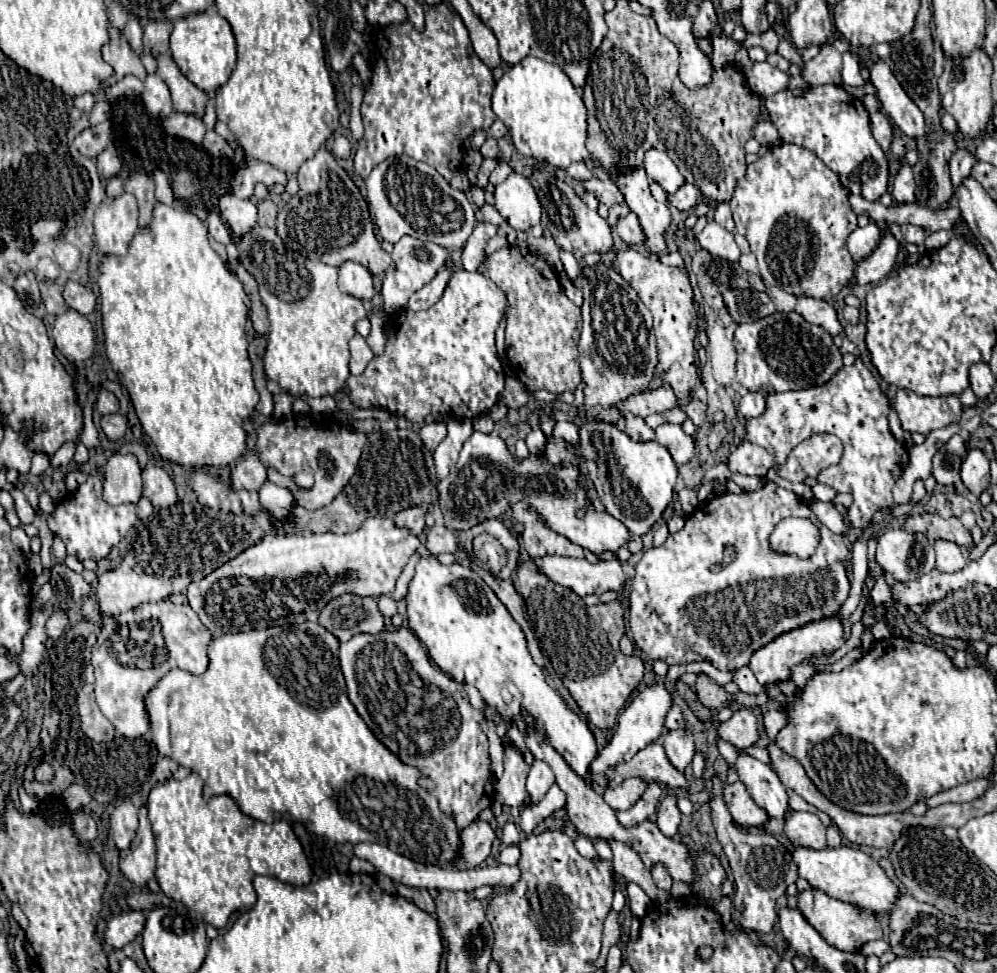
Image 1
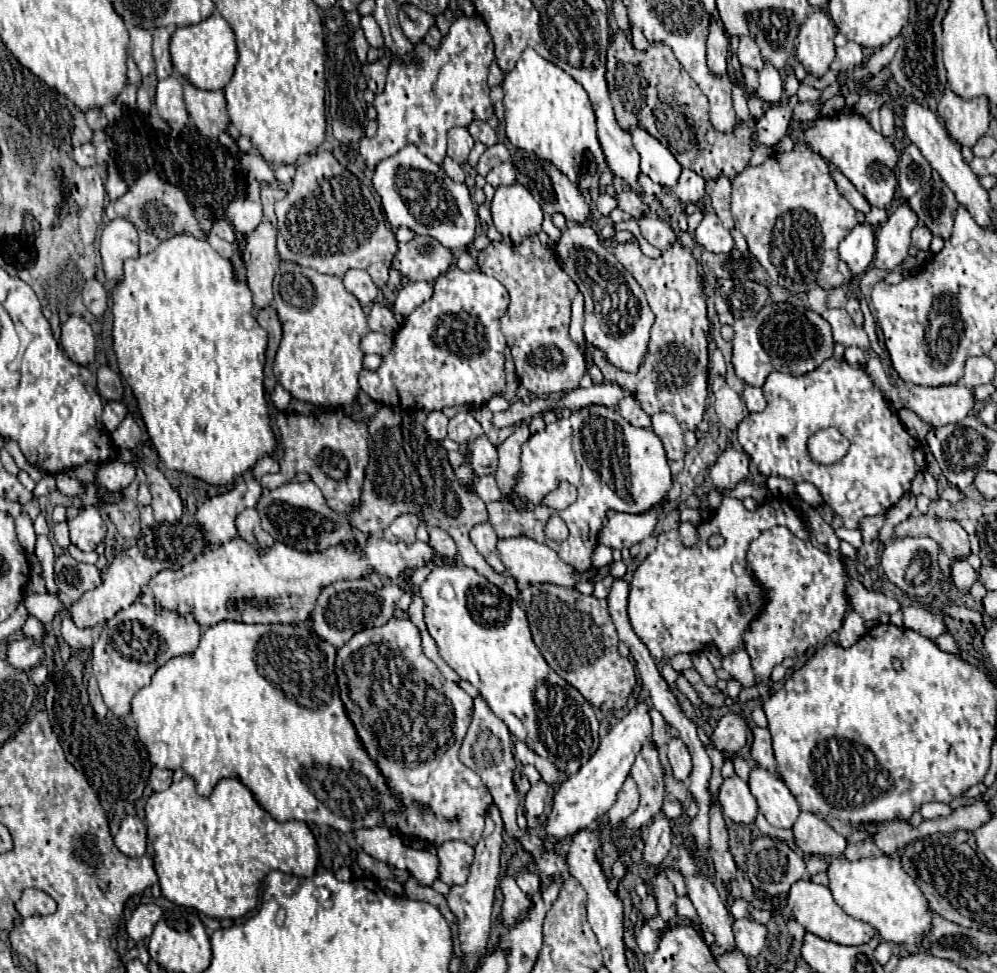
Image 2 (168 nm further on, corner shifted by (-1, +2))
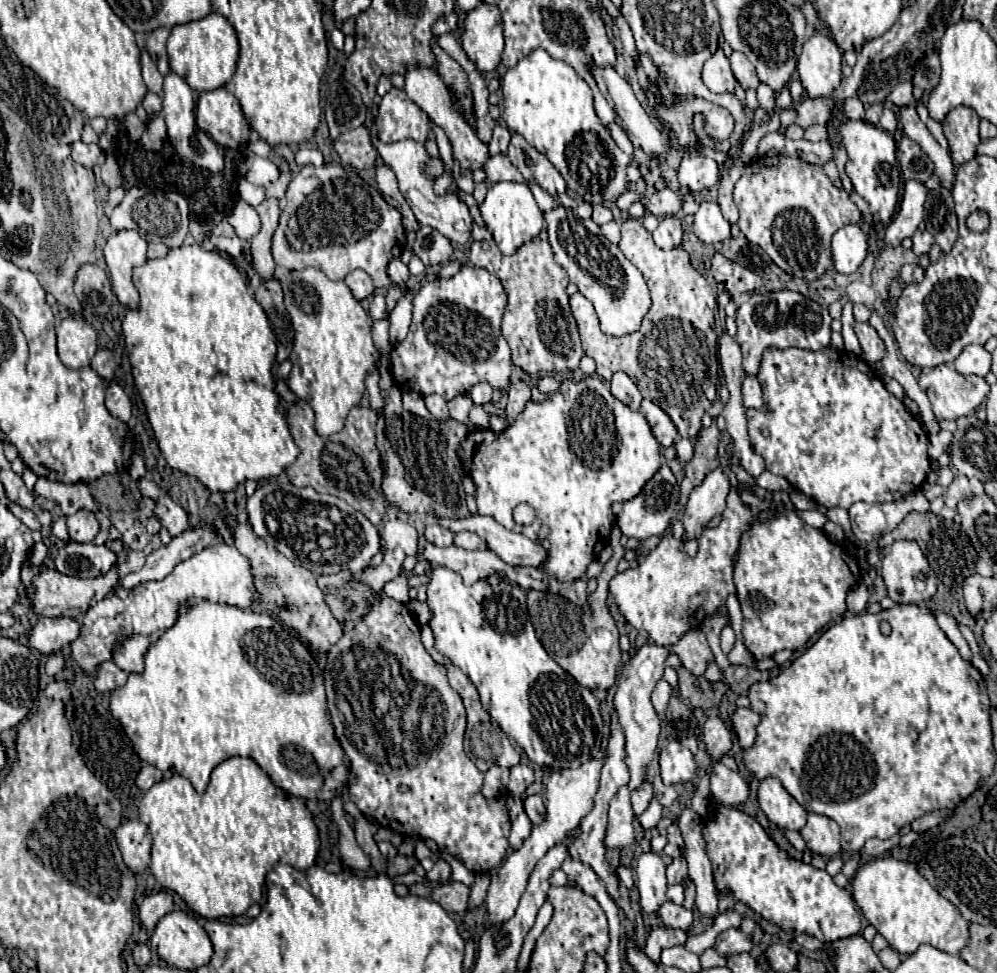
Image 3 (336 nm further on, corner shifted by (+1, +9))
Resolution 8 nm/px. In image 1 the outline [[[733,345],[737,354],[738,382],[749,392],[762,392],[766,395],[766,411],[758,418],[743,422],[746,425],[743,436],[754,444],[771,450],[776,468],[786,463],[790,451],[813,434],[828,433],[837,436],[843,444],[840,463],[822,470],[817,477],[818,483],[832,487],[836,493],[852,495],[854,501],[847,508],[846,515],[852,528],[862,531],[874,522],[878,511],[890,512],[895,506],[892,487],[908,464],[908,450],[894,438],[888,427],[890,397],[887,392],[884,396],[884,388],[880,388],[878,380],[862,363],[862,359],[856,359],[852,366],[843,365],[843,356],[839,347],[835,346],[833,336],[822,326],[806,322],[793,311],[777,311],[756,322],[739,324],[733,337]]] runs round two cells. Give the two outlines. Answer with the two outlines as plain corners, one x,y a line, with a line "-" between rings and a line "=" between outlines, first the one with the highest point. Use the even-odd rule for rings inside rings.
777,311
756,322
739,324
733,337
733,345
737,354
736,378
749,392
762,392
767,395
771,392
797,391
823,386
843,367
843,356
839,347
835,346
833,336
822,326
806,322
802,316
793,311
=
856,359
852,366
845,366
836,371
832,380
824,383
823,386
808,387
804,390
771,392
766,395
766,411
758,418
751,418
744,421
746,432
743,436
762,448
771,450
775,457
775,467
779,468
787,461
787,457
798,444
810,438
813,434
828,433
837,436
843,444
843,454
840,463
822,470
817,477
820,484
825,484
836,490
836,493
847,493
852,495
853,502
847,508
846,519
852,528
860,531
874,522
875,514
878,511
890,512
895,506
893,501
892,487
900,478
904,468
908,464
908,450
892,435
888,427
888,415
890,412
890,397
887,392
884,396
884,388
880,388
878,380
870,369
862,363
862,359

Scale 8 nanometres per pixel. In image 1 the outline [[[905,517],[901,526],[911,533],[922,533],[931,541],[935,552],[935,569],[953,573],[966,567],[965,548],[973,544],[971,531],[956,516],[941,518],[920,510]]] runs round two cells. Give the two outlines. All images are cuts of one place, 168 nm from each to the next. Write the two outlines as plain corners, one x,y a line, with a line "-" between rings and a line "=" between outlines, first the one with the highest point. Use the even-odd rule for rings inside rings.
920,510
920,514
916,513
917,511
914,511
901,522
901,526
908,532
922,533
926,535
928,541
943,539
955,542
956,545
963,547
964,550
973,544
971,531
956,516
945,519
938,514
929,514
924,510
=
936,539
931,543
935,552
935,569
943,573
953,573
966,567
966,552
963,547
943,539

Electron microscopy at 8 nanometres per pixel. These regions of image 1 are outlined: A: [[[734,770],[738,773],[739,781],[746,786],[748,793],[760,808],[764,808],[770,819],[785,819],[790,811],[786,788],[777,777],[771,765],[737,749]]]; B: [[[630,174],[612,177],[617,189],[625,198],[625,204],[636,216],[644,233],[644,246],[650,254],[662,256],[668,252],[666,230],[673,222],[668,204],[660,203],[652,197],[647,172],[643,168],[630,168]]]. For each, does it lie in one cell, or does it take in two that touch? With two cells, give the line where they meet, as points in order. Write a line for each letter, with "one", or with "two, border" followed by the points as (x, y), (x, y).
A: one
B: one

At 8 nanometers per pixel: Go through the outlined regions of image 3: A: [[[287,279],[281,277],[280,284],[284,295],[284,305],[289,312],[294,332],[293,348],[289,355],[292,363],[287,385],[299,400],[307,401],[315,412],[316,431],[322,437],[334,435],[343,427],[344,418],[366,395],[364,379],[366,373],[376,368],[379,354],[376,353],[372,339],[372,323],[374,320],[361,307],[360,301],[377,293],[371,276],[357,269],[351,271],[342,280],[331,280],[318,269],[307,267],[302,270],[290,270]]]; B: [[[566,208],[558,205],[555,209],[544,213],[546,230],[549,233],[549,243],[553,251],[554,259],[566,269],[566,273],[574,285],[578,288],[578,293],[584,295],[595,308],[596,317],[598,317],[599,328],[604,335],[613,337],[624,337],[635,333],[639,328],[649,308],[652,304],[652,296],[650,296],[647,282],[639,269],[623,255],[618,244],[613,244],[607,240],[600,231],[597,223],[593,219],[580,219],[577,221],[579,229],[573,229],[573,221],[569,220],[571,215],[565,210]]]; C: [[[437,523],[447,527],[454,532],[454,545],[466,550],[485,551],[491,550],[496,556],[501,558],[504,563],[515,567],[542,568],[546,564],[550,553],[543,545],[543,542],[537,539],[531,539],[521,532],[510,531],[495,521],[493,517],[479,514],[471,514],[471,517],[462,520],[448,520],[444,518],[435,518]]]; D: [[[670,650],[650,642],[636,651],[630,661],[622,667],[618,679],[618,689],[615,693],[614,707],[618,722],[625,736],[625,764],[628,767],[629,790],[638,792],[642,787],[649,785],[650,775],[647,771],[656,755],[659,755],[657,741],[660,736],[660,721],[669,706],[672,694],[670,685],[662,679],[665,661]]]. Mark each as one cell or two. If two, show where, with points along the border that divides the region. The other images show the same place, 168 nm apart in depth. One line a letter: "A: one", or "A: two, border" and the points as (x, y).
A: two, border (342, 279), (350, 291), (359, 302)
B: one
C: two, border (454, 533), (464, 529), (473, 531), (486, 543), (488, 549)
D: two, border (661, 677), (650, 695), (650, 703), (661, 715)

